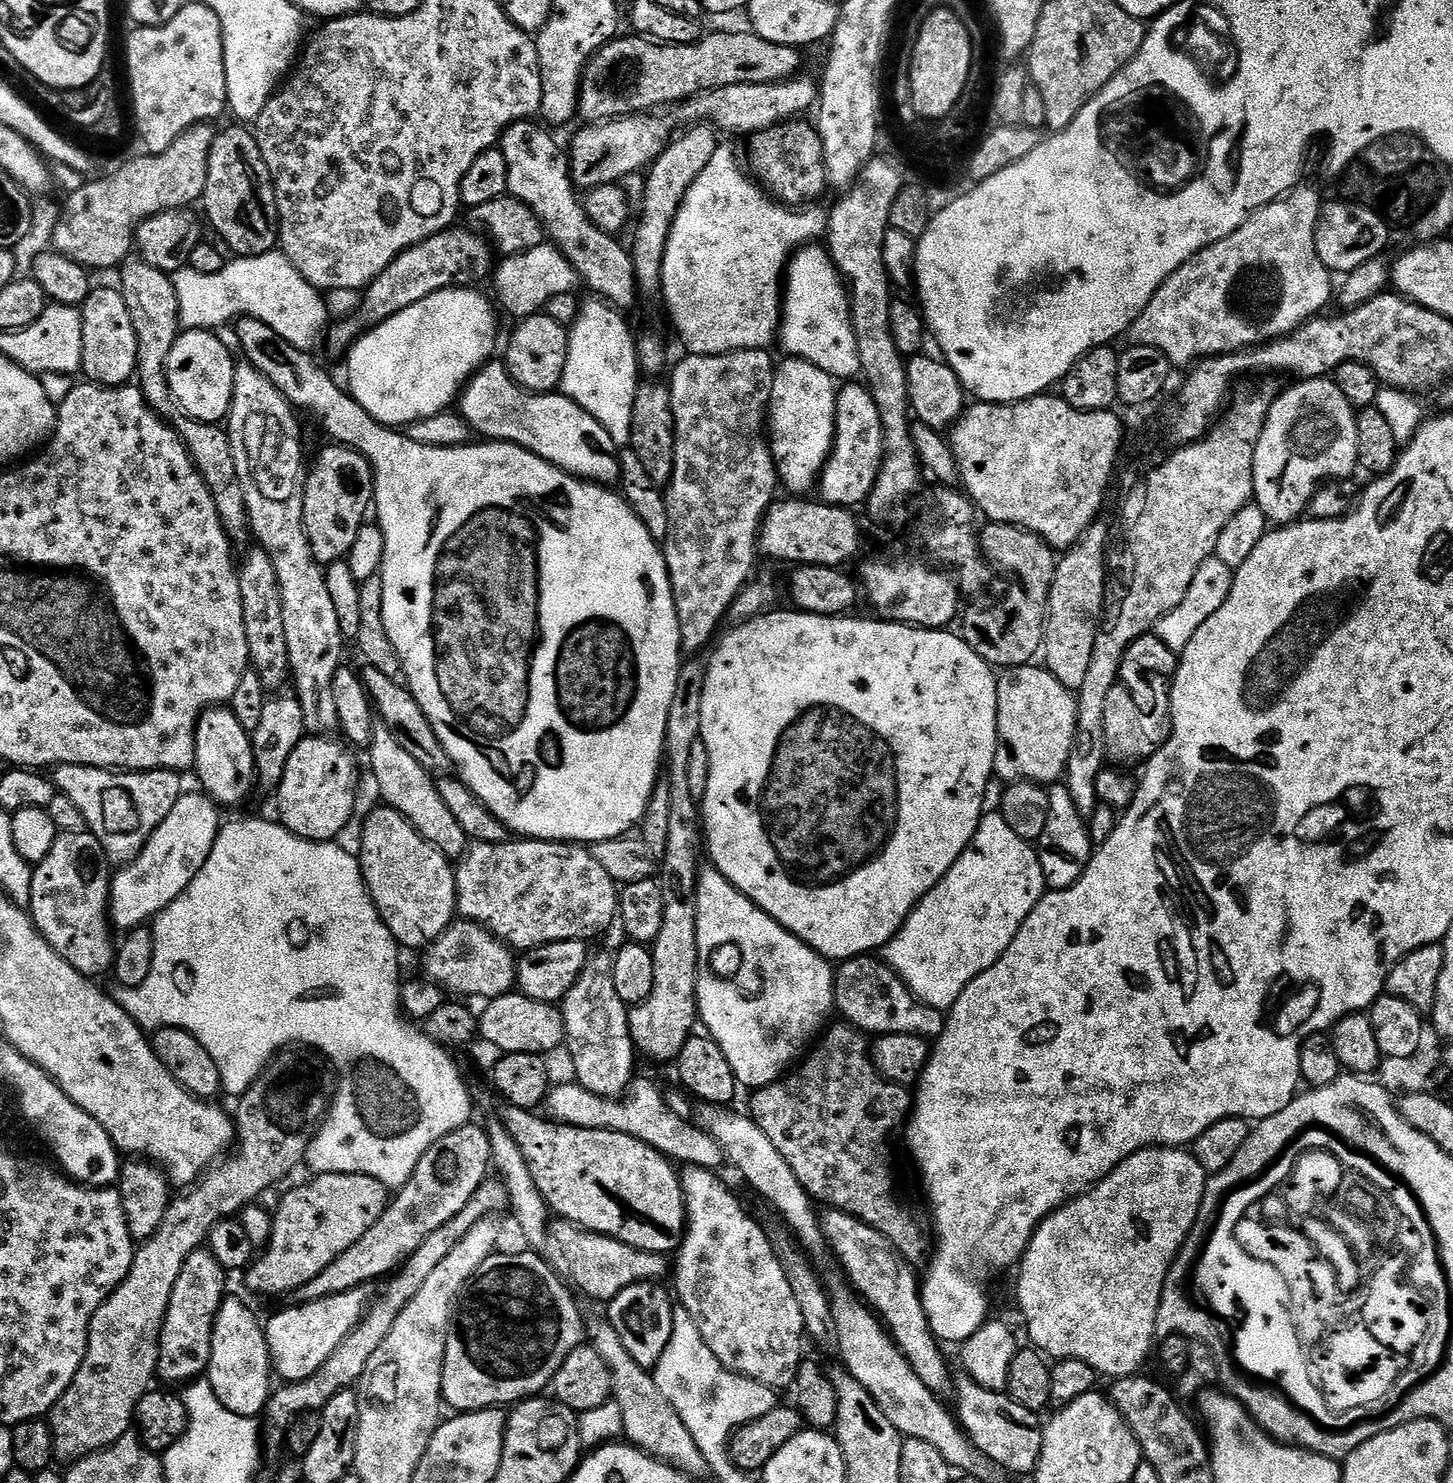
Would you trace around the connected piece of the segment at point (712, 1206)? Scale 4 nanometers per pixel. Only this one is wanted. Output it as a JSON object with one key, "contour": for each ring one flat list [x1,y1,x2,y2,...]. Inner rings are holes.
{"contour":[[688,1166,683,1169,688,1223,674,1256,675,1295,688,1313,699,1321,706,1346,710,1346,722,1366,737,1376,749,1376,773,1390,791,1389,802,1363,800,1351,806,1341,802,1310,798,1310,794,1290,790,1290,790,1282,786,1282,786,1270,782,1270,782,1262,774,1254,765,1225,760,1225,716,1176,719,1175,710,1168]]}

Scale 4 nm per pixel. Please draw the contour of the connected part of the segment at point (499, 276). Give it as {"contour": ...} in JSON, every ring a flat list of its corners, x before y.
{"contour":[[545,242,533,250,507,256,497,265,492,276,492,283,498,292,503,308,516,320,537,315,547,307,550,298,557,294,573,291,578,284,578,277,572,264,560,252,556,245]]}

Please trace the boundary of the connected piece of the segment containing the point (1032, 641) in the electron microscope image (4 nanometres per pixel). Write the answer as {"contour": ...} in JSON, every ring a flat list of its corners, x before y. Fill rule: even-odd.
{"contour":[[988,522,985,525,980,536,984,555,999,571,1001,568,1006,575,1012,576,1016,584,1009,586,1001,604,993,608,972,608,968,613,965,611,962,635,964,641,988,664,1000,670,1020,668,1024,664,1033,663,1041,655,1048,599,1058,556,1041,536,1019,528,1017,524]]}

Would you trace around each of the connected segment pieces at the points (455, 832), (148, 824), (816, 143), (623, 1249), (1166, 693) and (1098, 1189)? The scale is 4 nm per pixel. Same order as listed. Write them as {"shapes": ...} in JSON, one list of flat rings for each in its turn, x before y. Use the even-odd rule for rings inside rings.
{"shapes":[[[383,726,373,727,372,742,367,745,368,764,372,767,372,776,376,779,376,788,380,791,380,796,387,807,398,810,410,823,438,849,443,856,449,858,459,858,468,850,470,843,468,835,458,826,454,814,446,807,446,802,442,802,442,794,438,794,436,780,433,773,418,762,398,742,389,728]],[[58,764,55,765,54,772,54,783,59,795,70,798,70,802,74,802,78,810,82,810,87,827,102,842,108,863,112,866,123,866,138,858,150,834,158,830,162,818,166,818,166,814,174,810,174,802,178,802,182,794,181,773,170,772,166,768,156,768,152,772,130,772,111,768,91,768,85,764]],[[793,118,755,133,752,140,752,168,755,179,775,199,789,206,808,206,829,187,824,165,824,147,819,131,807,119]],[[557,1219,551,1225,550,1236,560,1247,564,1255,564,1264,568,1272,576,1280,575,1287,593,1296,596,1300,611,1302,626,1286,639,1284,642,1280,659,1281,660,1276,669,1275,670,1260,663,1252,647,1252,638,1250,626,1242,616,1240,612,1236,603,1236,600,1232,591,1232,588,1228,580,1228,568,1220]],[[1155,677,1152,684,1154,692,1154,709,1146,710,1132,696,1127,685,1117,684,1106,696,1105,725,1107,740,1107,757,1118,766,1145,763,1162,745,1168,741,1172,733,1171,687,1165,677]],[[1157,1146,1155,1148,1143,1148,1130,1158,1126,1158,1111,1172,1105,1180,1099,1180,1093,1184,1088,1191,1077,1196,1075,1200,1068,1201,1061,1208,1049,1214,1032,1236,1028,1248,1024,1251,1022,1259,1019,1261,1020,1277,1016,1280,1016,1300,1020,1303,1020,1312,1024,1315,1024,1320,1028,1323,1028,1336,1033,1345,1045,1357,1056,1360,1068,1360,1078,1358,1086,1362,1101,1377,1119,1378,1122,1376,1135,1376,1141,1371,1140,1368,1148,1360,1148,1355,1153,1355,1154,1345,1157,1343,1156,1319,1158,1318,1158,1306,1162,1302,1162,1290,1168,1277,1168,1271,1172,1269,1172,1264,1176,1260,1180,1249,1188,1241,1188,1235,1192,1232,1192,1227,1196,1224,1196,1219,1200,1213,1200,1207,1204,1201,1204,1188,1210,1179,1209,1173,1196,1161,1195,1155,1191,1151,1180,1146]]]}

